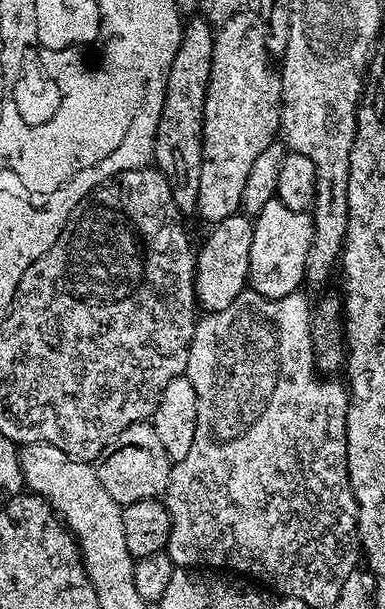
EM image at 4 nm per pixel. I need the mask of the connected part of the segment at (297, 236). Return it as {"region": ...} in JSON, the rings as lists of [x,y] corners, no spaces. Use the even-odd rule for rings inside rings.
{"region":[[[271,199],[262,205],[258,217],[253,218],[254,234],[252,243],[248,251],[247,271],[248,285],[253,292],[259,293],[261,297],[268,299],[280,299],[287,297],[289,293],[299,292],[300,285],[306,278],[306,259],[308,257],[308,247],[314,234],[314,223],[309,212],[297,213],[292,211],[282,201]]]}

